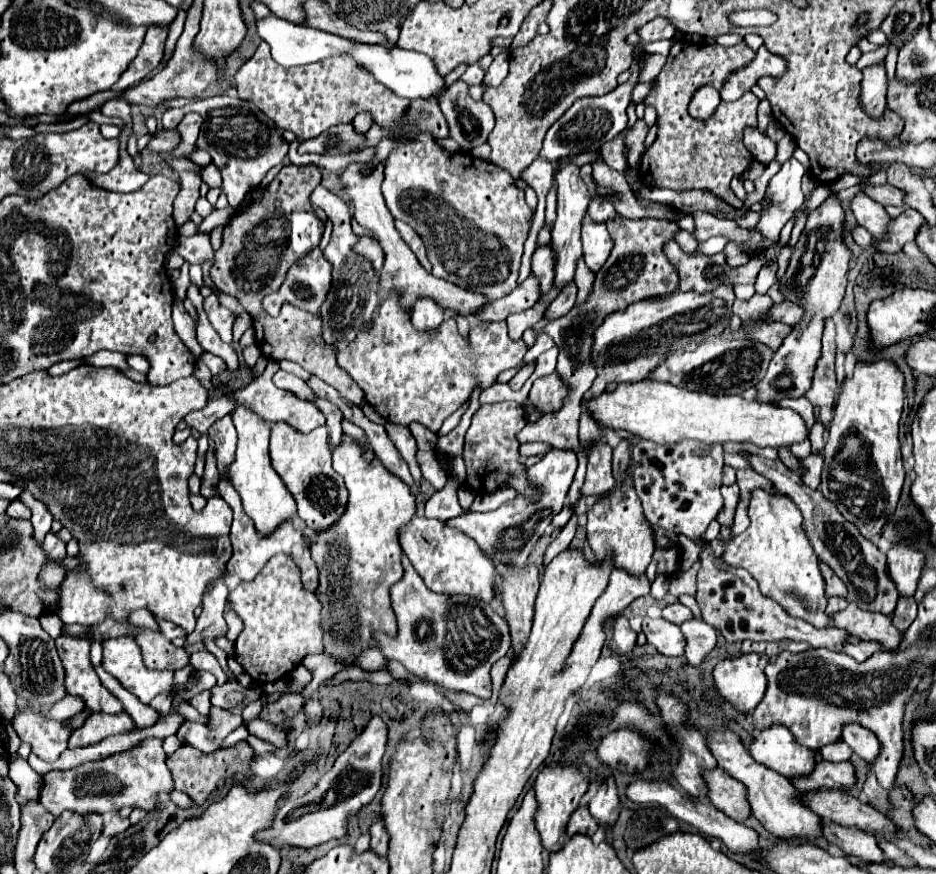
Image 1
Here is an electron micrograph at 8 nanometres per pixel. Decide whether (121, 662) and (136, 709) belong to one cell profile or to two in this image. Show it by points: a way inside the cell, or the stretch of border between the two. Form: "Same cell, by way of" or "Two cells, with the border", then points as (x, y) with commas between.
Two cells, with the border (102, 666), (128, 692), (135, 695), (141, 703), (150, 704)

